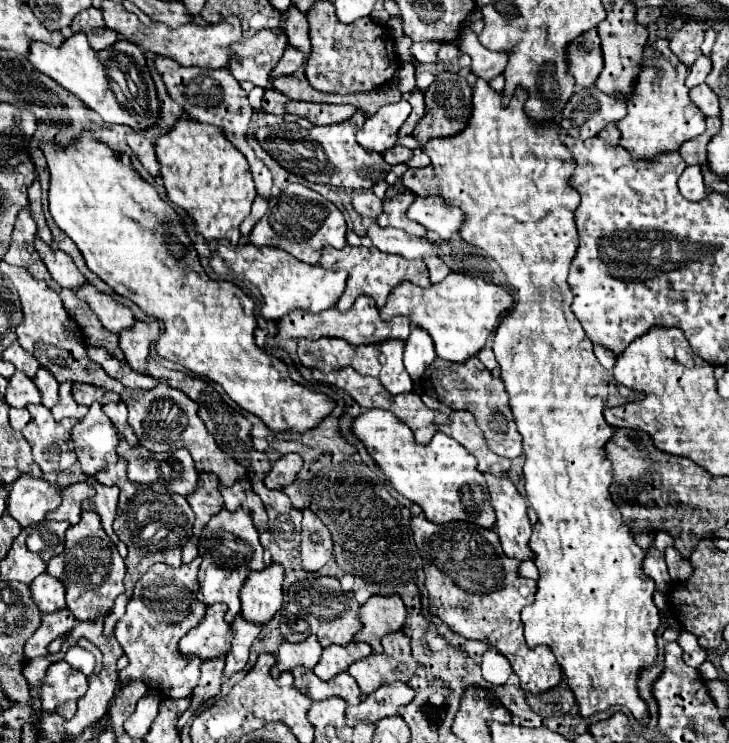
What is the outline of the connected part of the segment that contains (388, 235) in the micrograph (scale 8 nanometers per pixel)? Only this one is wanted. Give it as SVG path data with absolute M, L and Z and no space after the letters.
M369 224L367 228L367 238L371 244L385 252L385 254L399 254L403 258L415 260L415 258L429 258L429 256L439 256L439 246L433 244L427 238L415 238L409 236L403 230L393 230L393 228L379 228L379 224Z

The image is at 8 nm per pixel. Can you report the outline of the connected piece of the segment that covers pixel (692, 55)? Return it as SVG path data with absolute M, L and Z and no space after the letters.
M685 24L681 30L673 34L669 48L685 66L691 66L701 54L699 46L703 42L703 36L705 36L703 24Z

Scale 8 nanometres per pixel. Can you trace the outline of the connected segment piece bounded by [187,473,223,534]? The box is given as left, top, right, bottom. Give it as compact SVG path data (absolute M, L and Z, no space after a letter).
M200 473L197 490L187 496L193 512L195 512L195 532L201 534L207 520L223 510L223 498L219 494L219 480L212 473Z

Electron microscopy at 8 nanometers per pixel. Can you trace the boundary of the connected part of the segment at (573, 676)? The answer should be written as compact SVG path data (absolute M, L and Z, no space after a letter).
M477 80L475 86L473 86L473 114L471 114L469 126L459 136L453 136L451 140L431 140L431 144L427 144L427 148L423 148L427 152L427 156L431 158L431 166L429 168L423 168L423 170L417 170L417 172L405 172L401 180L403 180L405 188L409 188L413 194L419 194L419 196L441 196L449 206L461 208L463 214L465 214L463 228L459 230L461 238L467 244L485 250L487 256L491 256L501 266L501 270L507 276L507 282L513 286L513 290L517 294L517 302L515 302L511 314L507 314L501 320L501 324L497 326L497 330L495 330L493 352L495 352L495 358L497 358L499 368L501 368L501 380L503 380L505 390L509 394L509 406L511 406L511 412L515 416L517 432L523 436L523 454L525 454L523 476L525 476L527 500L537 510L537 516L539 516L537 524L533 526L533 534L531 534L529 546L535 552L535 566L539 568L541 578L537 582L535 602L521 612L521 620L523 620L523 626L525 626L525 642L527 642L529 648L547 646L555 654L559 666L563 668L563 672L567 676L567 684L569 684L571 692L575 694L575 702L577 702L579 712L581 712L583 718L589 718L595 712L605 712L607 708L619 704L619 706L625 706L641 726L647 726L649 724L649 708L647 708L645 700L639 696L637 680L639 680L641 670L653 666L655 660L657 660L655 630L659 628L661 622L659 622L659 610L657 610L657 606L653 602L655 584L643 572L643 568L641 568L641 562L645 558L645 552L631 538L631 522L625 522L623 520L623 516L615 508L615 502L613 502L611 492L609 492L609 486L613 482L613 466L607 460L605 444L611 440L613 428L603 418L603 410L605 408L623 406L627 402L639 400L639 392L635 392L635 390L631 390L627 386L621 386L613 378L613 374L609 374L599 364L599 360L593 354L593 344L587 340L587 334L583 332L579 320L571 312L573 294L571 294L571 288L567 284L567 272L569 272L569 264L571 264L571 260L573 260L573 256L577 252L577 240L579 240L577 224L575 224L575 210L579 206L579 194L567 184L567 180L569 180L575 164L571 164L571 154L567 154L567 148L561 144L559 128L557 126L533 124L531 120L527 120L527 116L523 112L525 98L527 98L527 94L523 90L517 90L513 94L513 98L511 98L511 104L507 108L501 108L501 94L495 92L495 90L491 90L485 80Z

